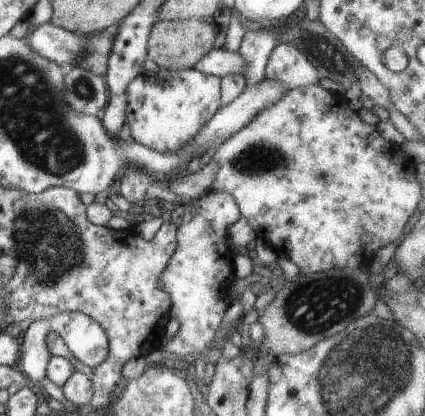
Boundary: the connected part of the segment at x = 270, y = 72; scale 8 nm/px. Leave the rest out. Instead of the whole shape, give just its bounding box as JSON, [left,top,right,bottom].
[264,42,318,90]

